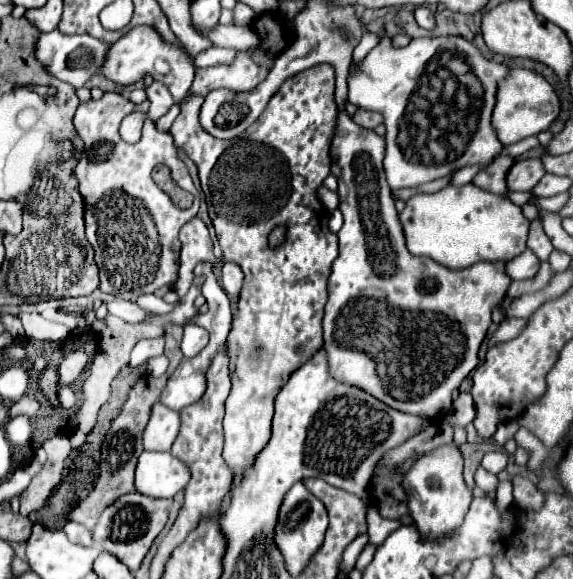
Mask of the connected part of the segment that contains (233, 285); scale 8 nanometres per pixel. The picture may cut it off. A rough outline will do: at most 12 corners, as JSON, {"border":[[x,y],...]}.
{"border":[[236,263],[222,265],[222,285],[238,299],[244,273]]}

